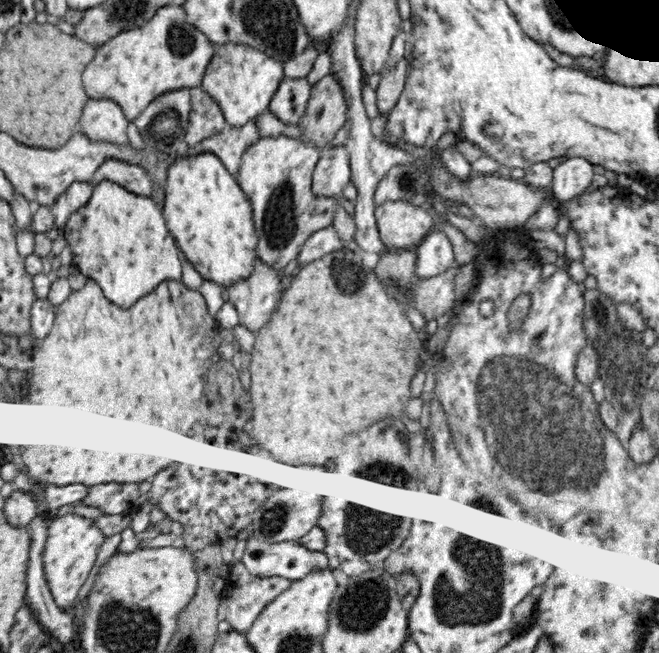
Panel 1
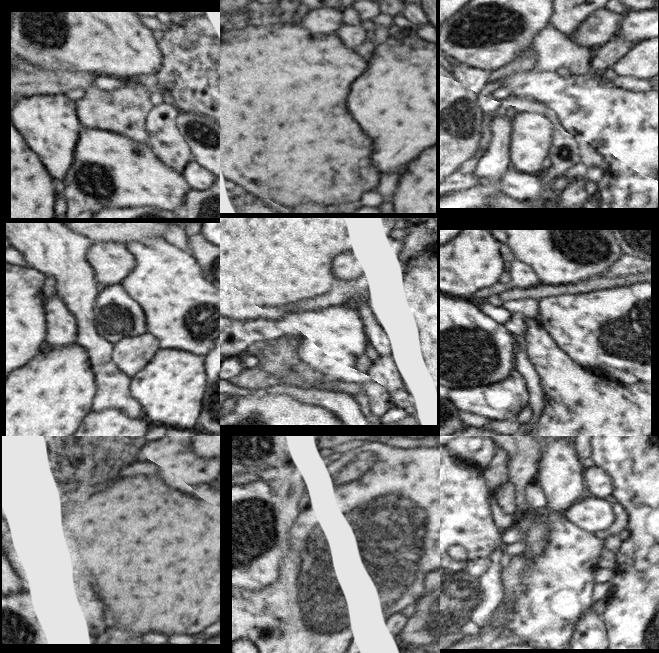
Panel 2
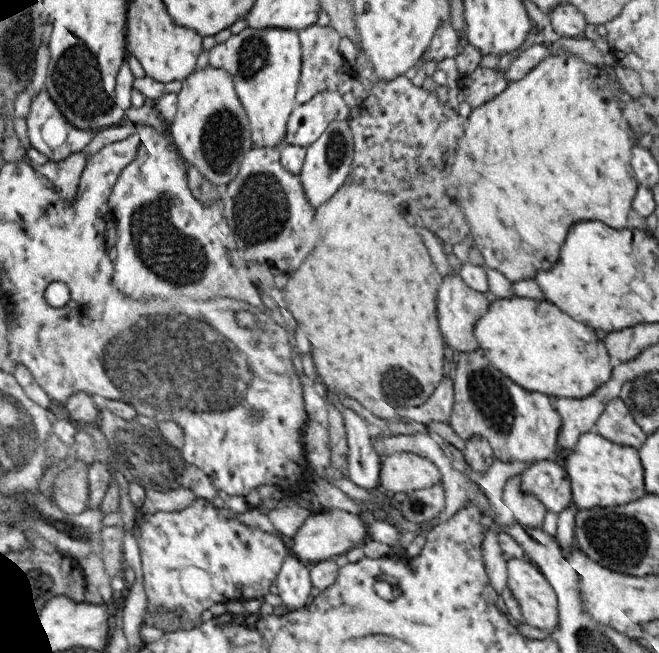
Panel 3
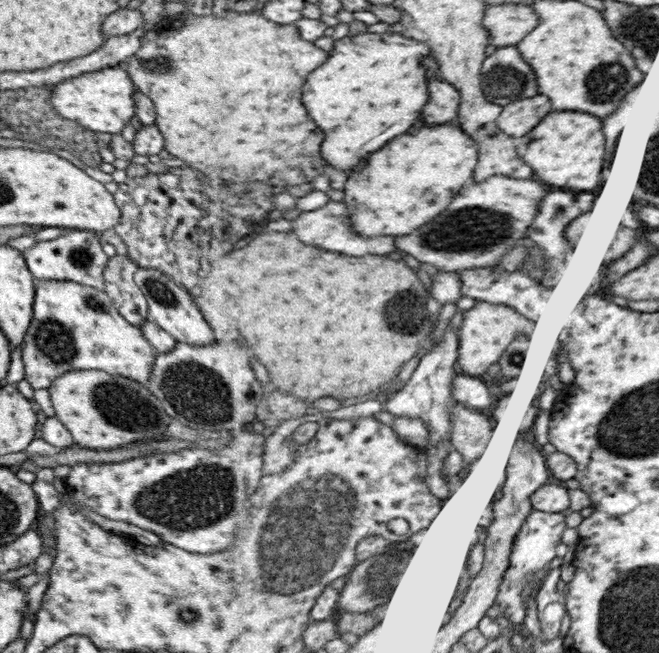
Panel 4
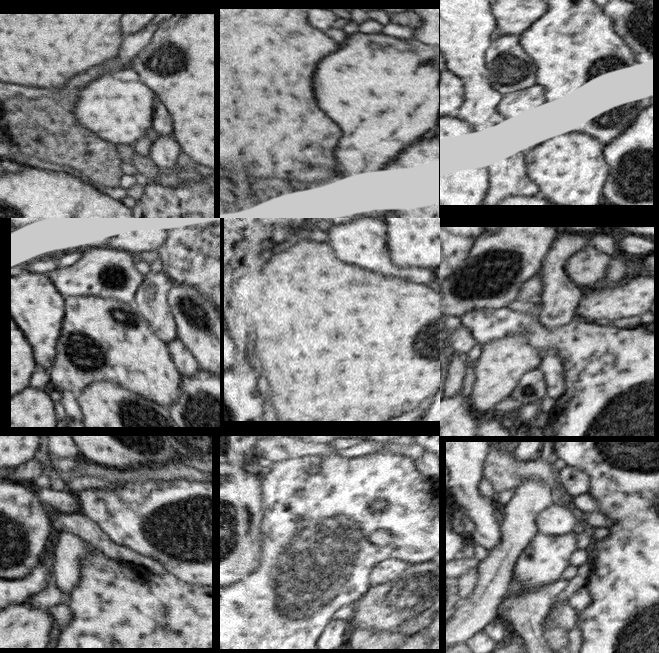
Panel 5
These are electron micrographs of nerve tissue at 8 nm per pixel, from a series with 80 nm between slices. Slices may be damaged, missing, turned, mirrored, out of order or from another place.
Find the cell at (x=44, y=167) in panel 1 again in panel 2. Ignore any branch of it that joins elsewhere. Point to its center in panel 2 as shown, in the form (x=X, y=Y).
(x=35, y=229)

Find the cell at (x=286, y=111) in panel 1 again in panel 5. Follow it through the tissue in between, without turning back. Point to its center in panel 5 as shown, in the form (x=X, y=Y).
(x=561, y=298)

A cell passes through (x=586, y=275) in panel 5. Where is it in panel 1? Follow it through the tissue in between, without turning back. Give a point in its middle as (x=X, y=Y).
(x=326, y=113)

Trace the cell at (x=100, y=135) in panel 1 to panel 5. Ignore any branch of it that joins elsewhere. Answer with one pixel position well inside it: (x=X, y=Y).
(x=517, y=13)

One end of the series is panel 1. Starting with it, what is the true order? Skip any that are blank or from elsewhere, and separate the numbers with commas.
1, 3, 2, 4, 5

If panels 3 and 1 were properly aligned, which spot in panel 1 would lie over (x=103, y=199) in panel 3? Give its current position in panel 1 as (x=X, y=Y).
(x=509, y=646)

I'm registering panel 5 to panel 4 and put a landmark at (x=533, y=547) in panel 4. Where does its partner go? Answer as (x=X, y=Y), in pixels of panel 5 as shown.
(x=535, y=570)

